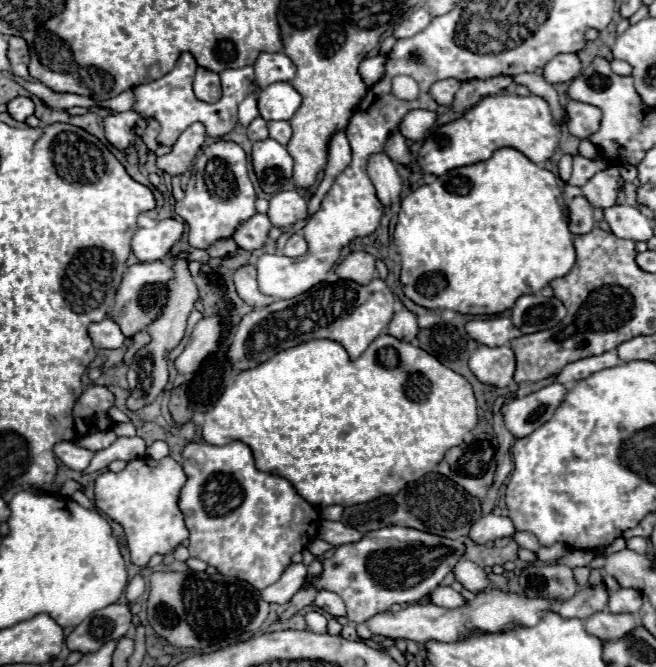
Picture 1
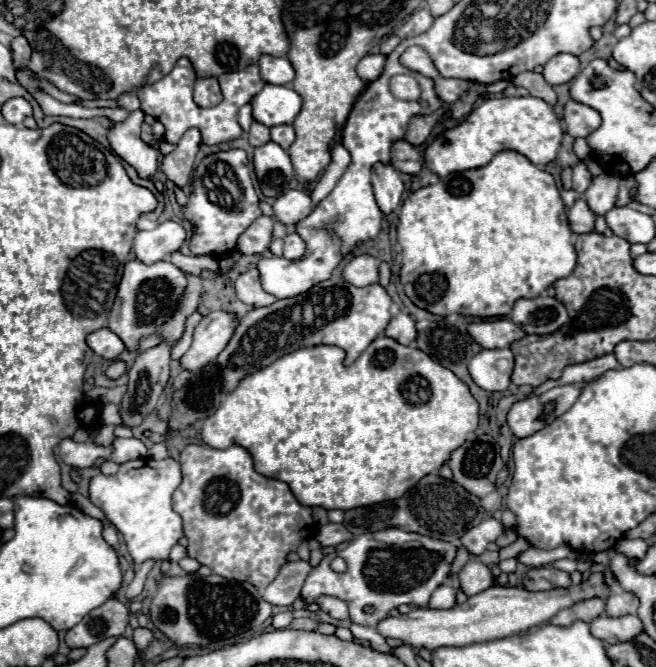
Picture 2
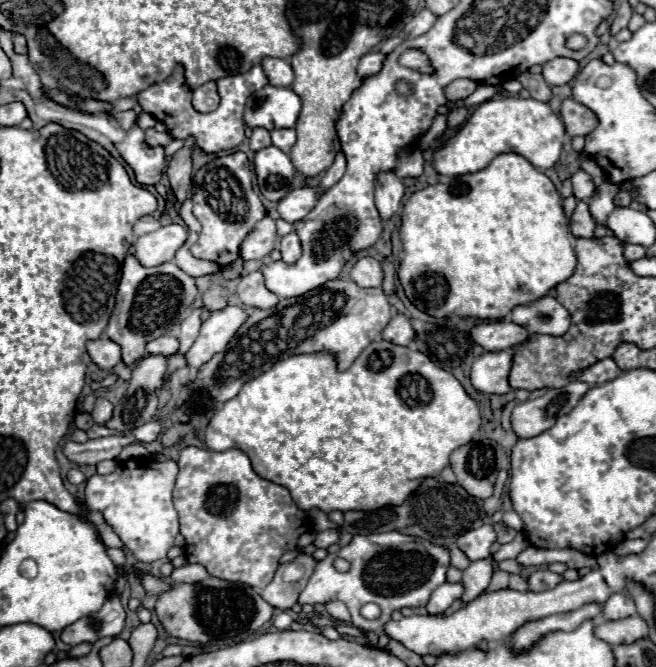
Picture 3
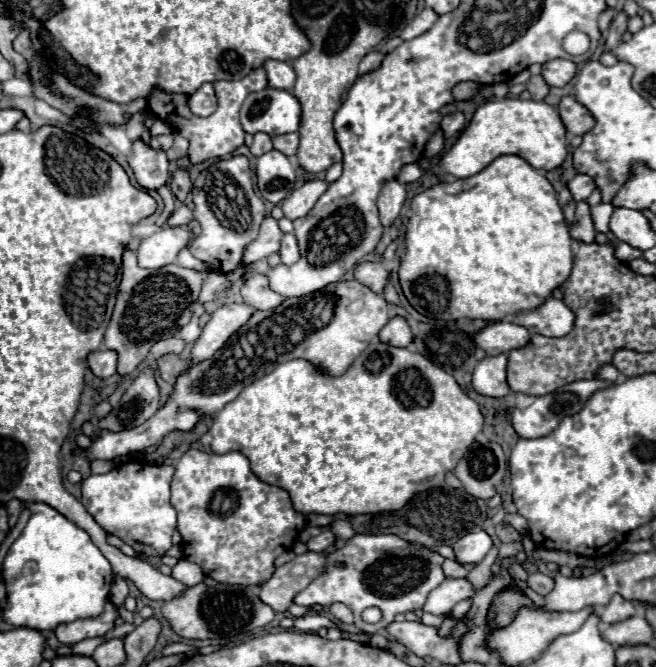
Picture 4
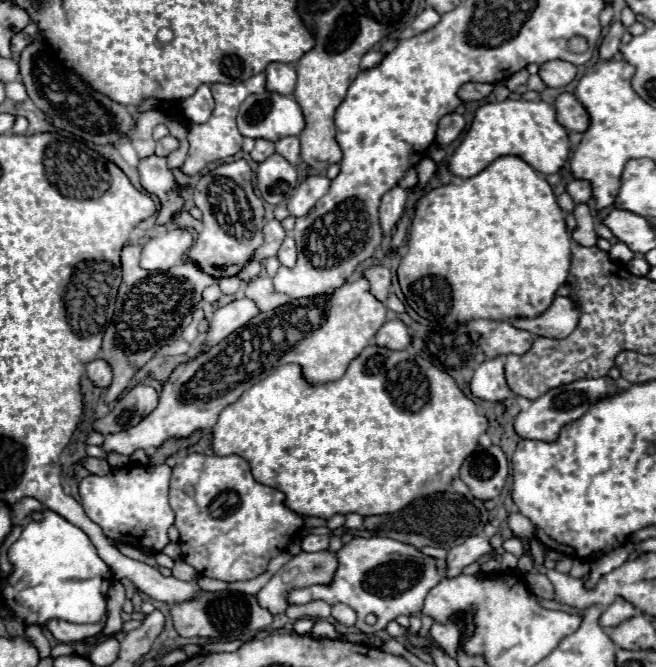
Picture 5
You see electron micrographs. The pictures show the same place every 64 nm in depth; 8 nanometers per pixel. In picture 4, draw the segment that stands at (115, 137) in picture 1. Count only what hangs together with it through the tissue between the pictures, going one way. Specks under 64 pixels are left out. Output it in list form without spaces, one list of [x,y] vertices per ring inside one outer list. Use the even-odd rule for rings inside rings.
[[[134,142],[132,148],[134,156],[130,160],[130,166],[142,188],[160,190],[164,184],[172,180],[166,152],[156,152],[148,148],[144,142]]]

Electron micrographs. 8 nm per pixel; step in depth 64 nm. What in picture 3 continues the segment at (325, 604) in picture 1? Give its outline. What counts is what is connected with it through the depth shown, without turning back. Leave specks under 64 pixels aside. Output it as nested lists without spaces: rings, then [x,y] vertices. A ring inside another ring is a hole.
[[[336,600],[336,602],[328,602],[328,604],[326,604],[326,610],[328,610],[328,614],[330,614],[334,620],[350,624],[350,612],[348,612],[346,604],[342,604],[342,602],[338,602],[338,600]]]

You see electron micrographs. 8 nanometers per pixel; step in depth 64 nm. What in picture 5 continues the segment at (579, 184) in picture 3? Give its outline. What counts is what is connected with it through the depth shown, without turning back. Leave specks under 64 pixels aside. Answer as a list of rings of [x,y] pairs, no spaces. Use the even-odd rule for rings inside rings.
[[[572,180],[568,186],[566,186],[566,192],[572,196],[574,204],[586,204],[592,196],[592,190],[590,190],[590,184],[586,180]]]

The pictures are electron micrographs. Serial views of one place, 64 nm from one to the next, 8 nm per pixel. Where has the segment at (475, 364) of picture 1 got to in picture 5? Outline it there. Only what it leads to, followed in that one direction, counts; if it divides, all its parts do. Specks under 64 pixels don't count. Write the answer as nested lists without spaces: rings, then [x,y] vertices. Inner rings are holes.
[[[498,356],[492,360],[484,360],[470,380],[470,390],[476,398],[488,402],[502,402],[510,398],[512,390],[504,380],[504,358]]]

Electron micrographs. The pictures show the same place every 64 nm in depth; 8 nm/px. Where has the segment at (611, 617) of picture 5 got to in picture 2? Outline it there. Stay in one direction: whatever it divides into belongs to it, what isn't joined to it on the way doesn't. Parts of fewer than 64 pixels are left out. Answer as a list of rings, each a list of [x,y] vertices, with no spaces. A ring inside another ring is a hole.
[[[622,592],[622,594],[612,594],[606,598],[606,614],[608,616],[626,616],[626,614],[636,614],[638,610],[638,600],[634,594],[630,592]]]

